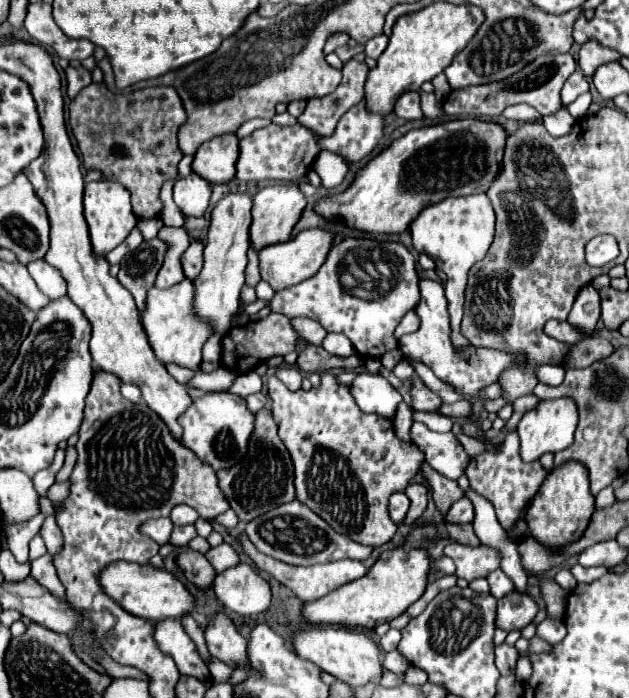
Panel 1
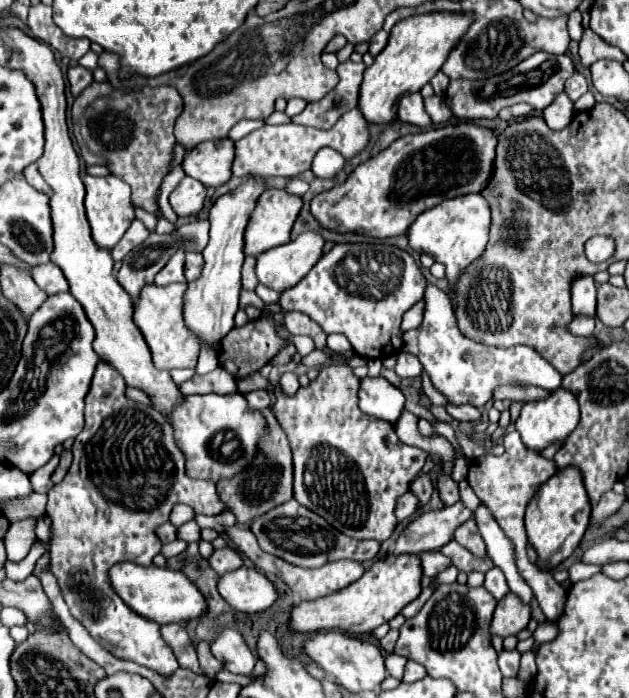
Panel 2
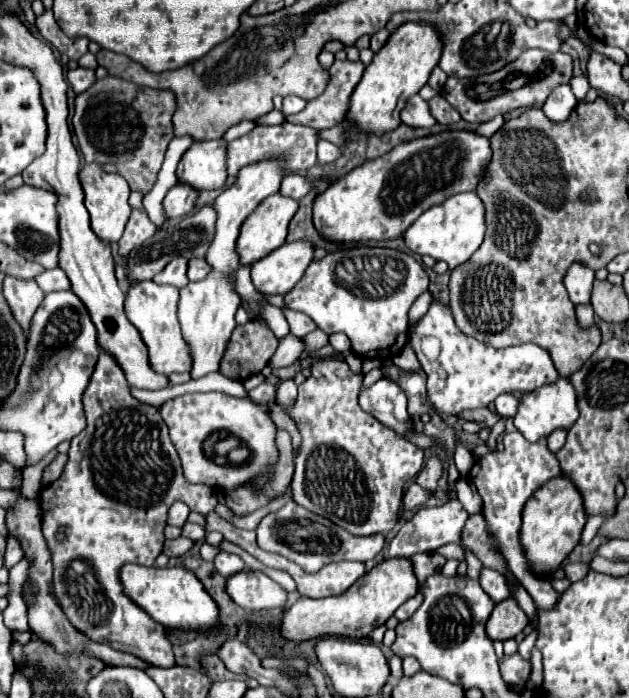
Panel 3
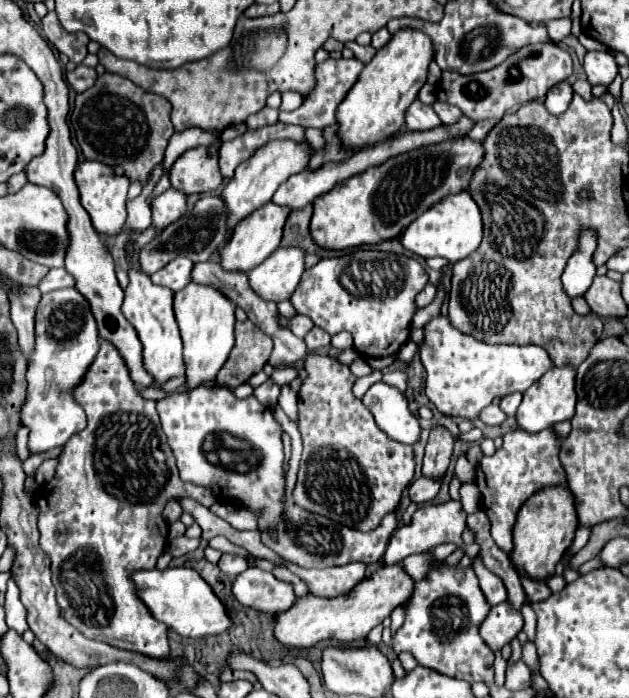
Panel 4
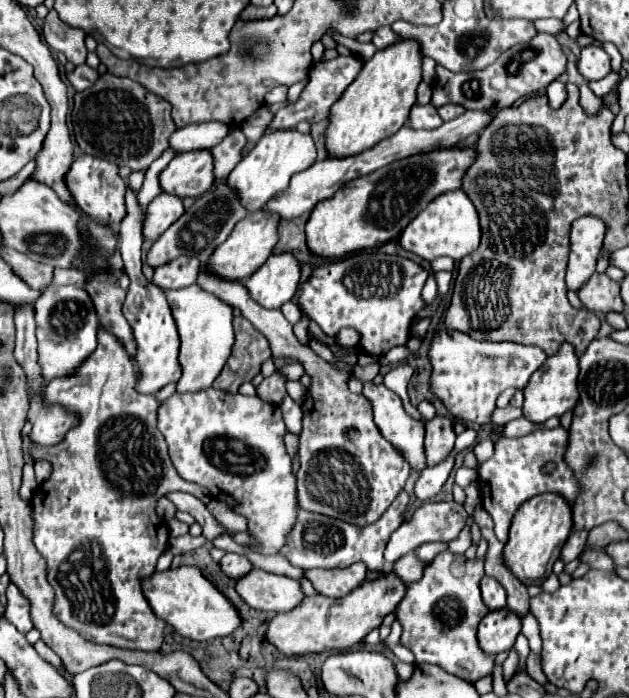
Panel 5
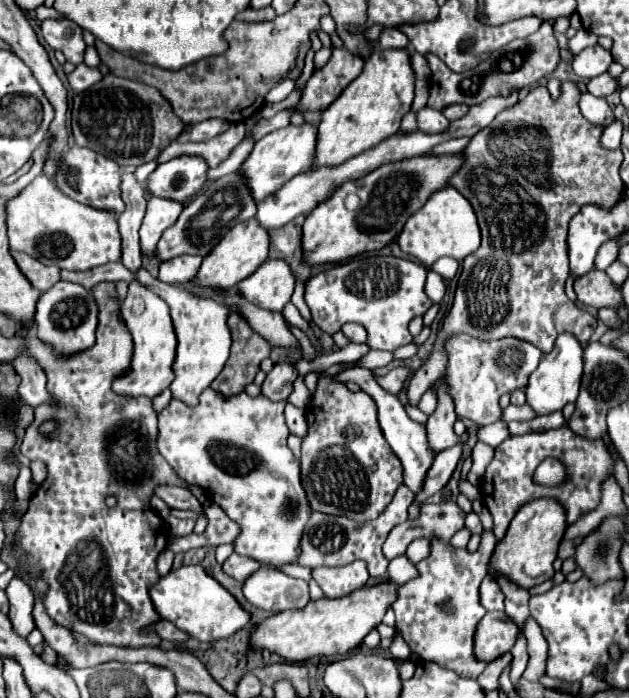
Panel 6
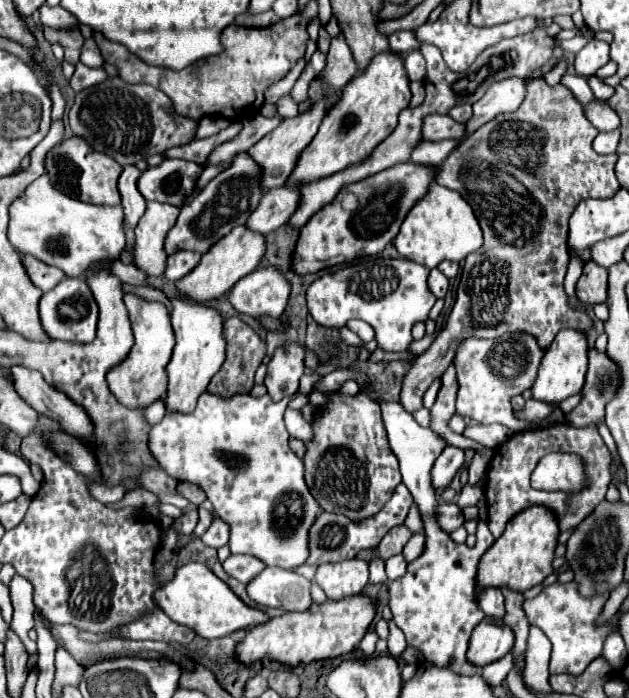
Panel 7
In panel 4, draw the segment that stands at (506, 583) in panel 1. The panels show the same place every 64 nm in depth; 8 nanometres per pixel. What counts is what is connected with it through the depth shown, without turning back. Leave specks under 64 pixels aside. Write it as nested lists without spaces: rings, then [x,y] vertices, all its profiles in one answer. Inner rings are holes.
[[[480,554],[474,562],[474,568],[476,568],[476,574],[478,574],[478,580],[480,580],[480,588],[488,600],[490,606],[496,606],[496,604],[502,604],[506,602],[506,588],[502,584],[502,580],[498,576],[494,576],[492,572],[488,572],[484,566],[482,566],[482,560],[480,560]]]

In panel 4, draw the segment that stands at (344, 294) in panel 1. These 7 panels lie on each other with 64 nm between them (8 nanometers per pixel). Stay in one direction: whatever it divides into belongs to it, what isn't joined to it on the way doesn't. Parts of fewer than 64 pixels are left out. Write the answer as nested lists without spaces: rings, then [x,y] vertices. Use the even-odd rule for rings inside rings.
[[[356,250],[338,258],[320,260],[316,266],[306,270],[290,302],[298,314],[308,316],[316,326],[320,326],[328,334],[348,330],[354,336],[354,342],[358,344],[356,350],[360,350],[358,352],[360,356],[378,358],[398,352],[400,346],[410,338],[410,332],[406,330],[410,328],[412,316],[418,310],[416,296],[426,286],[426,282],[428,282],[428,274],[414,258],[392,254],[392,252],[378,252],[378,250]]]

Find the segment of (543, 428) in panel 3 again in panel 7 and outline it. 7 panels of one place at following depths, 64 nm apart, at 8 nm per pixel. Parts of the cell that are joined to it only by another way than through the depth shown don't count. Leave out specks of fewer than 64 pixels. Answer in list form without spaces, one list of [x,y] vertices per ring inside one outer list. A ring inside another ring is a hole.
[[[564,328],[558,332],[554,342],[544,354],[544,360],[538,368],[536,382],[532,386],[532,394],[536,400],[548,402],[548,404],[560,404],[564,398],[574,396],[582,390],[584,386],[584,376],[586,376],[586,366],[588,366],[588,338],[584,332],[578,332],[574,328]]]

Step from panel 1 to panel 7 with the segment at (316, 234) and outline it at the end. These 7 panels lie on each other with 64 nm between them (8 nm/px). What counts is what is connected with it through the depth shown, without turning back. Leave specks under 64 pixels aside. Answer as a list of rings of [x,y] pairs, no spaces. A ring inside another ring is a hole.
[[[256,268],[244,280],[238,280],[228,300],[238,314],[250,318],[280,318],[288,304],[290,284],[276,268]]]

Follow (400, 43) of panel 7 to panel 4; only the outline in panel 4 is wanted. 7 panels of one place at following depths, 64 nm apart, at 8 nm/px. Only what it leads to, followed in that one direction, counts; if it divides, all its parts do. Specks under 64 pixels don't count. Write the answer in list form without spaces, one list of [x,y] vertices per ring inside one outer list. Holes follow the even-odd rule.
[[[380,28],[378,32],[372,34],[372,46],[378,50],[378,48],[386,46],[390,42],[390,38],[392,38],[392,34],[388,32],[388,28]]]

